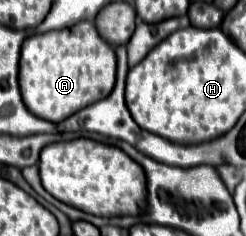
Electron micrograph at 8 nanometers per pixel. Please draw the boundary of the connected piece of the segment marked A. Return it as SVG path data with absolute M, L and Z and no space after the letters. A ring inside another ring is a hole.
M92 22L28 36L20 52L20 94L26 108L48 122L62 122L78 110L106 98L116 80L116 54L108 42L98 38Z

